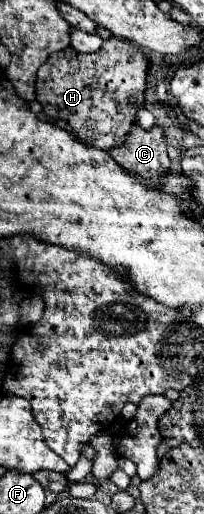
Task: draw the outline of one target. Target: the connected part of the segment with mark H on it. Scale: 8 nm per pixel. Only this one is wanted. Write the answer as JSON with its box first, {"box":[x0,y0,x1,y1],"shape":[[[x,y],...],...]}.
{"box":[37,37,149,151],"shape":[[[111,37],[103,41],[101,49],[95,53],[79,53],[73,47],[61,49],[39,67],[37,73],[37,101],[43,105],[43,113],[49,119],[65,119],[77,137],[97,149],[109,151],[111,147],[121,147],[137,121],[137,111],[145,105],[149,57],[139,47],[129,45],[123,39]]]}

